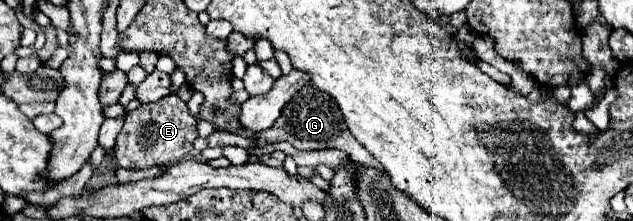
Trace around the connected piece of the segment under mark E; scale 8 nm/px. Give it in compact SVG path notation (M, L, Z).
M175 93L167 95L155 103L143 103L141 107L125 115L125 125L117 135L115 159L123 169L147 169L153 165L169 165L181 161L191 153L193 141L197 135L199 117L191 115L187 103L181 101Z

